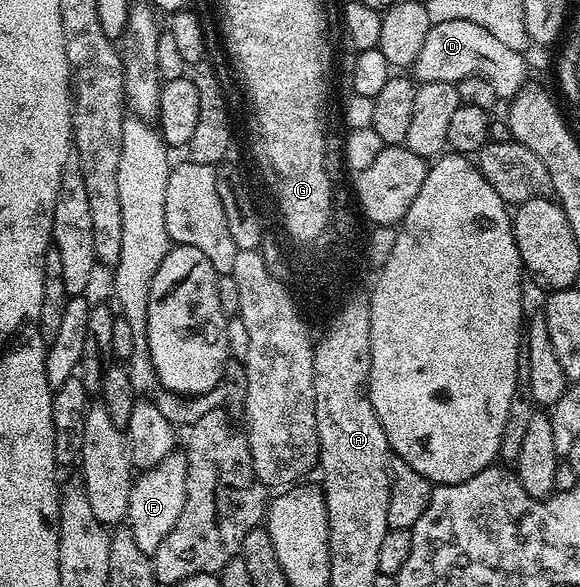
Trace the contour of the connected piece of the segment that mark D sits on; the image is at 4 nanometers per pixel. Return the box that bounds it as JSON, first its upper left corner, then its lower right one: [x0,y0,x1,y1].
[410,19,529,99]

